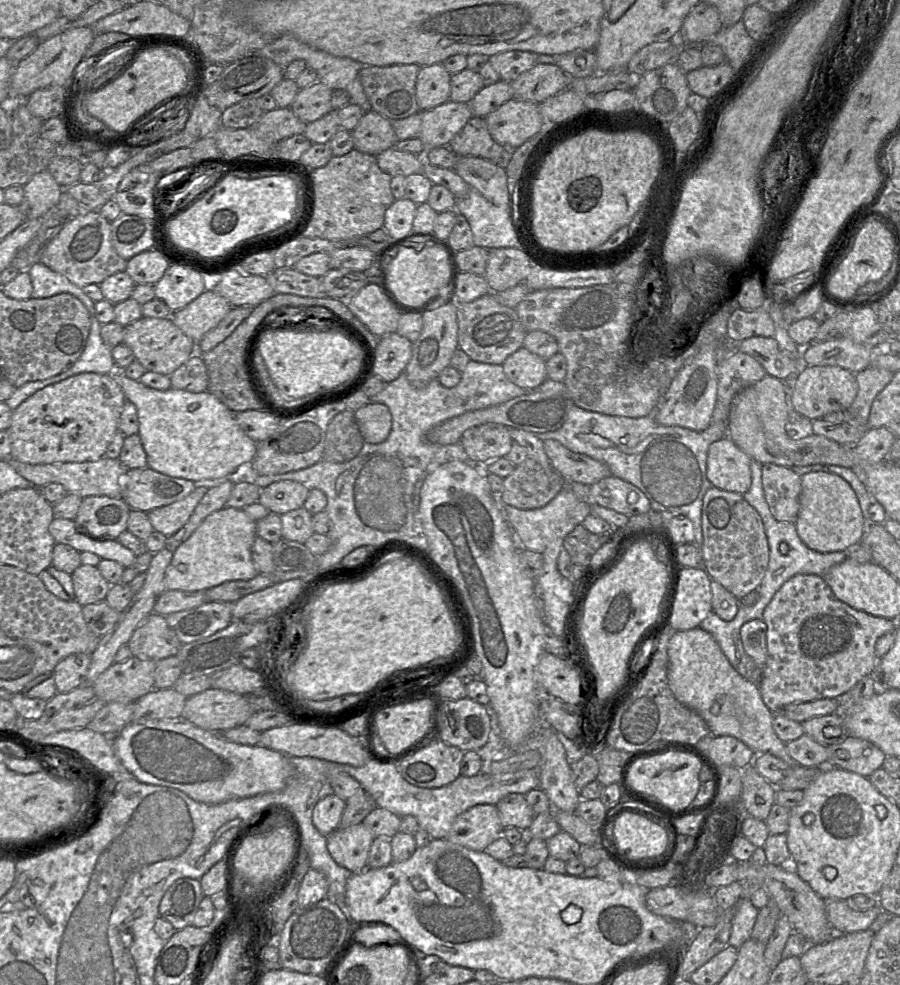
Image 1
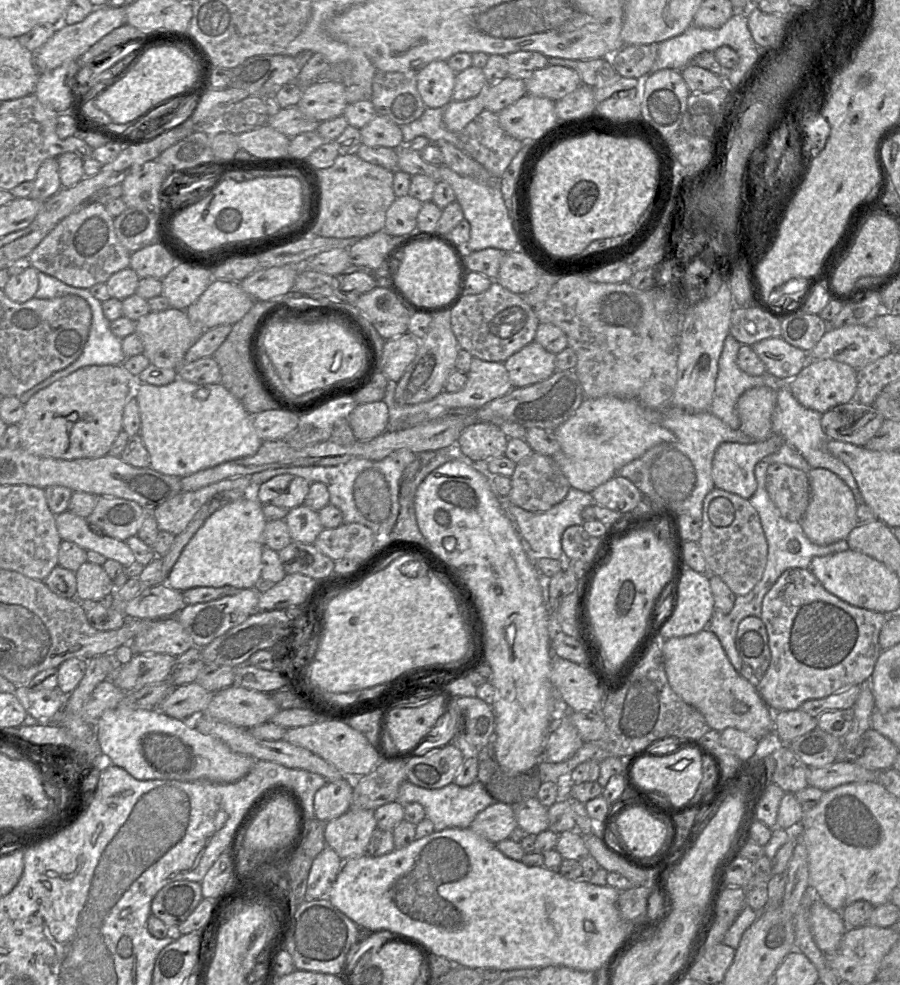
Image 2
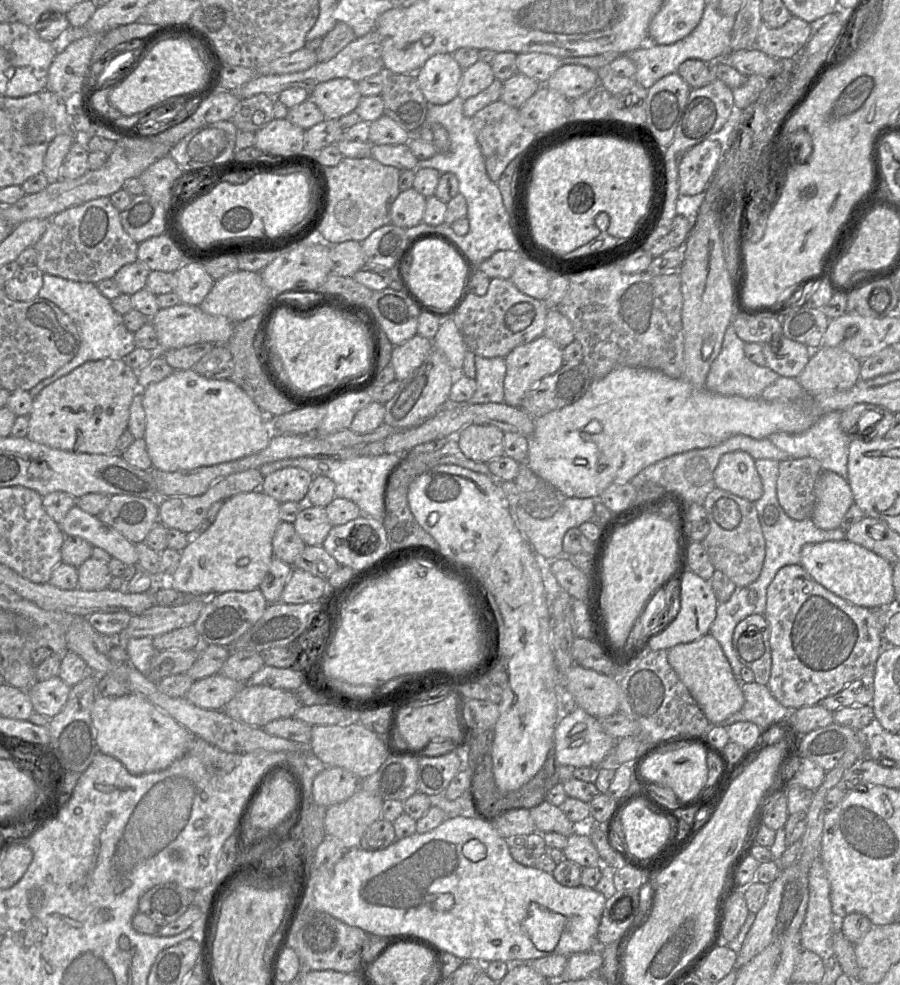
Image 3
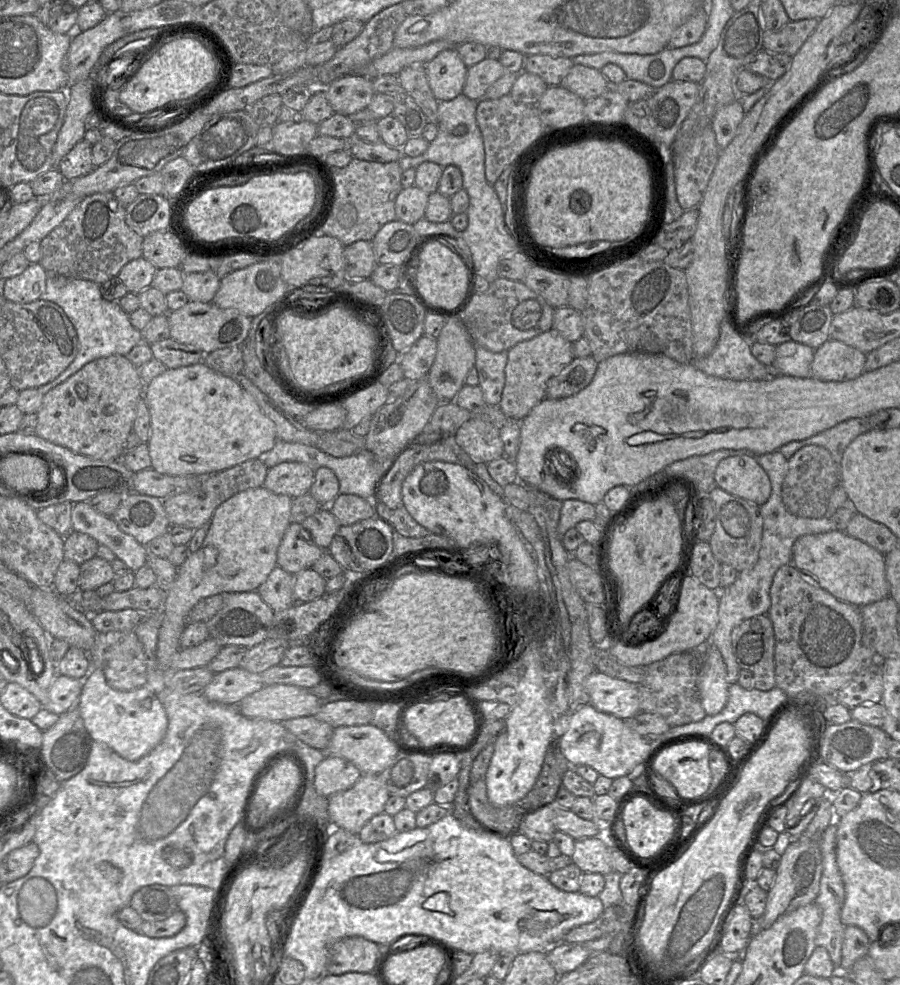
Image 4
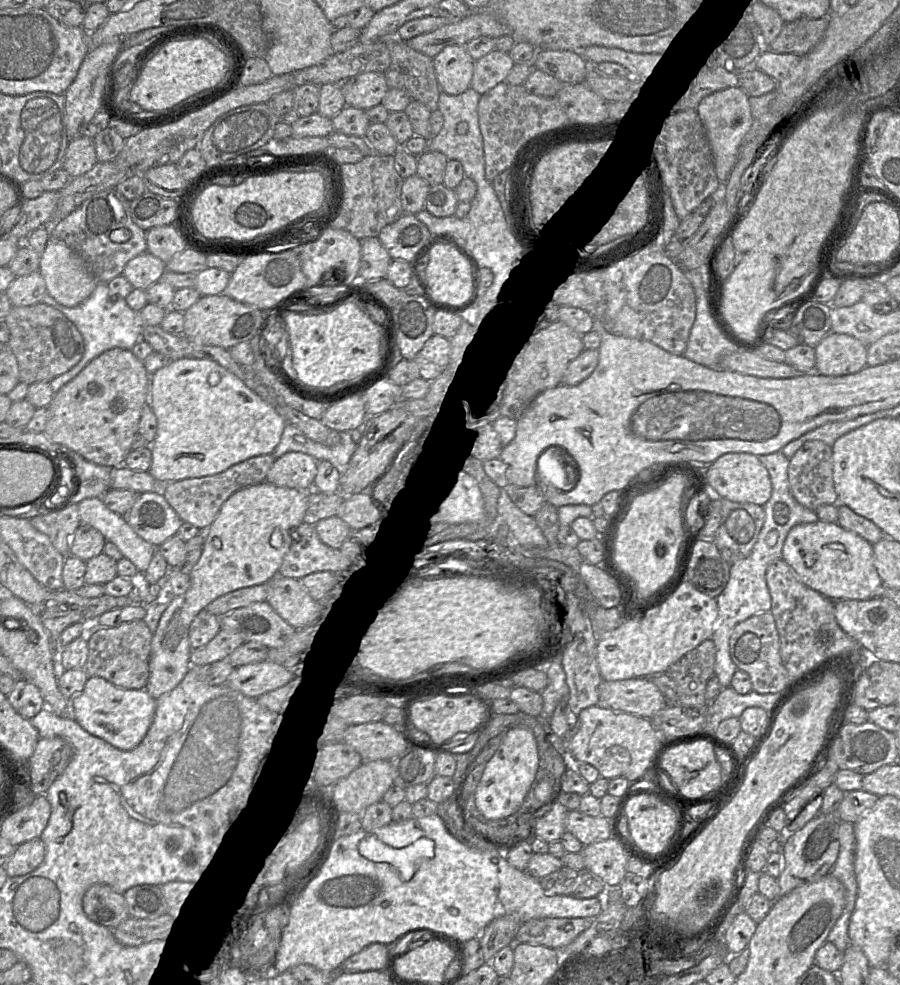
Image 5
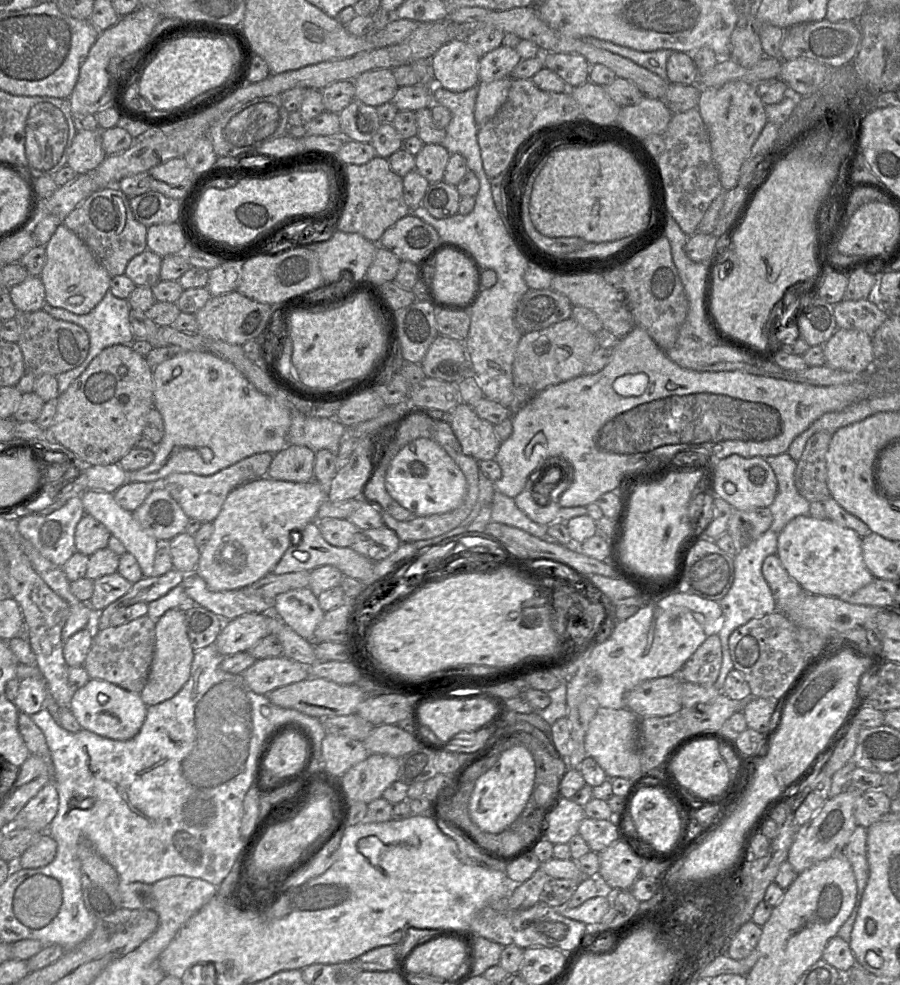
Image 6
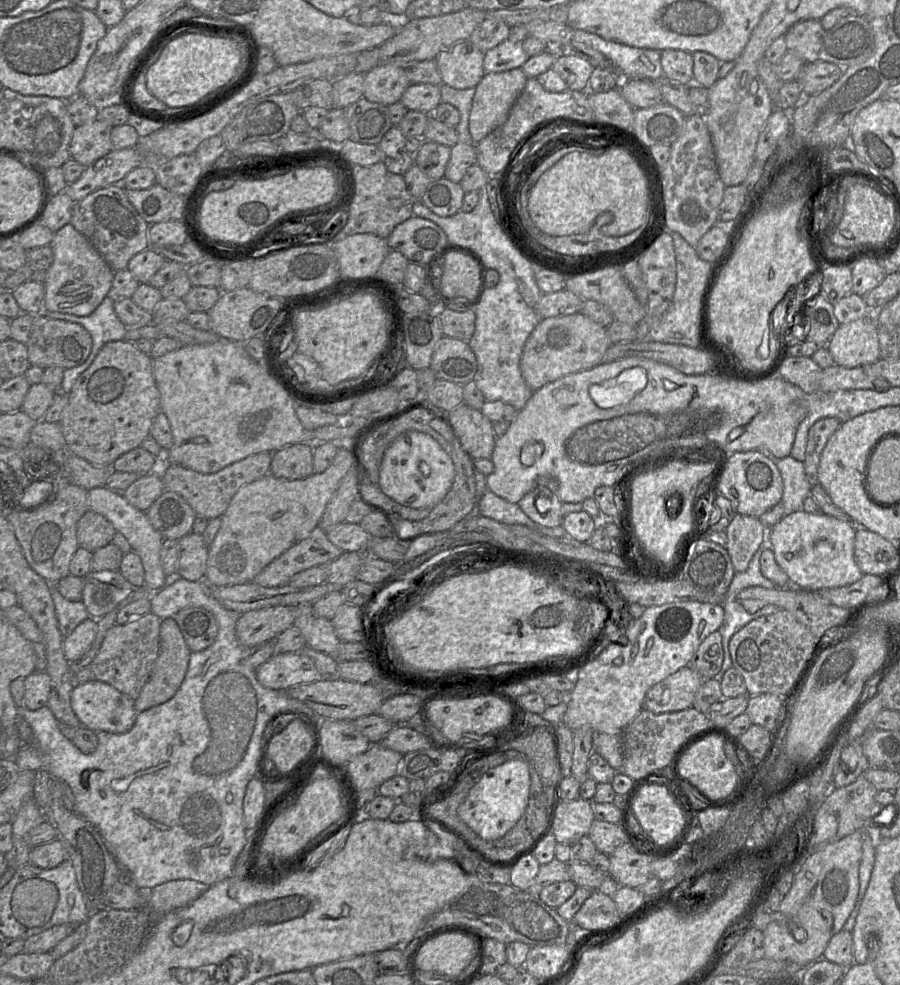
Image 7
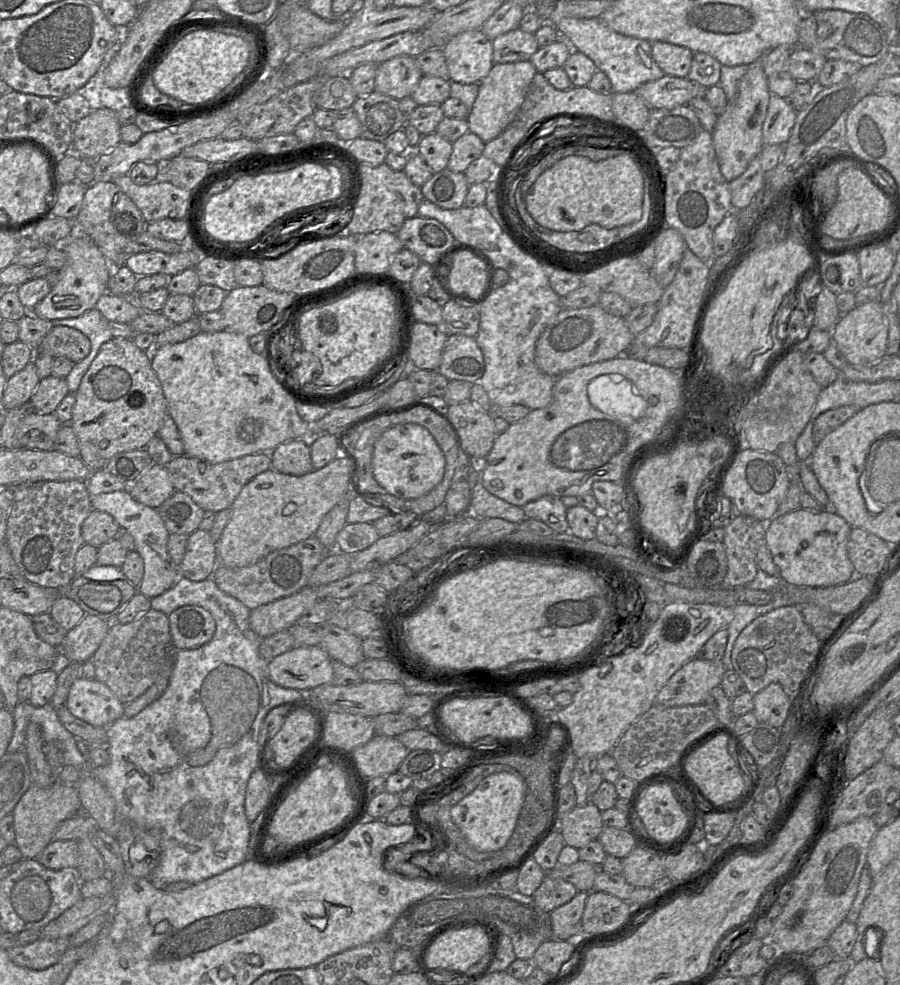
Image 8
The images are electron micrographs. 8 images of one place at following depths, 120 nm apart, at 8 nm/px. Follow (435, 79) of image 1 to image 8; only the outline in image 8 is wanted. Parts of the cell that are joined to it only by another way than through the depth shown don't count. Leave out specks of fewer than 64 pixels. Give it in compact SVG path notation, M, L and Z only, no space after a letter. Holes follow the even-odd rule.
M481 29L462 32L442 48L450 81L462 84L480 83L494 65L493 40Z

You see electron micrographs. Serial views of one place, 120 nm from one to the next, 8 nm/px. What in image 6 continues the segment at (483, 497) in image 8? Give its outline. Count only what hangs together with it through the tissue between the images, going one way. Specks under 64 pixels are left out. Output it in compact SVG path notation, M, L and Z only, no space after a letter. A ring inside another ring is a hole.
M495 491L492 502L491 522L497 522L521 529L540 539L547 539L546 527L532 521L510 498Z

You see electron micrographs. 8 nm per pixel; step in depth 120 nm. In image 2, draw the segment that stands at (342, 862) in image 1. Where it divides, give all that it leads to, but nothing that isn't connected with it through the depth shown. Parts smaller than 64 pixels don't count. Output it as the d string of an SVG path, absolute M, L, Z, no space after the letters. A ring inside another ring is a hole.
M349 809L325 823L326 846L345 861L367 853L373 832L377 829L375 810Z

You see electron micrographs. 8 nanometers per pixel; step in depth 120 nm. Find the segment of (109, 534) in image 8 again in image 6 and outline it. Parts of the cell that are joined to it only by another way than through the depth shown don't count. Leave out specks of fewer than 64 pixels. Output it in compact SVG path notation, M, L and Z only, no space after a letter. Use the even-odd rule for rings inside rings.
M85 514L76 526L74 543L77 552L88 557L108 546L111 534L108 529L94 517Z

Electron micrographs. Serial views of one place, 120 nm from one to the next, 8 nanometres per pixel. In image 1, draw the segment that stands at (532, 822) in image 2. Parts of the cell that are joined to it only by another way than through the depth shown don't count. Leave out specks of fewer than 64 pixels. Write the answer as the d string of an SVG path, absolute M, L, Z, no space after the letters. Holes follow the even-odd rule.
M511 793L501 799L496 807L503 828L516 827L527 831L535 817L524 794Z

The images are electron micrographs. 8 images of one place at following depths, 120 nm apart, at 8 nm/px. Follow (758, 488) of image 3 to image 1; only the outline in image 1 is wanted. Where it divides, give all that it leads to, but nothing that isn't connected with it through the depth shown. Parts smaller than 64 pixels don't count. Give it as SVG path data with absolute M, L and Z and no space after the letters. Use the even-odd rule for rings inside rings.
M725 436L709 447L707 478L716 488L744 494L752 483L751 462L751 457Z

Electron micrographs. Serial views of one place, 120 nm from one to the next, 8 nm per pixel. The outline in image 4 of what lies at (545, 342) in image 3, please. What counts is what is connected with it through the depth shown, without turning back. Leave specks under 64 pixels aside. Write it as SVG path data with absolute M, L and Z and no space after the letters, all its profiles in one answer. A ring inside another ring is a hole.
M554 328L517 343L508 350L505 385L498 404L499 408L510 420L521 421L546 397L548 380L557 375L573 359L572 343Z

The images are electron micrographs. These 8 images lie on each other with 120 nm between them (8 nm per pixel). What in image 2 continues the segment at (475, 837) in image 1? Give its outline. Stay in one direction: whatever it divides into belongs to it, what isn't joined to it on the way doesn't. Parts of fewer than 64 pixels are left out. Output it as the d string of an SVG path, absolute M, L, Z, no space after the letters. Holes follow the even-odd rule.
M495 801L476 815L469 828L481 837L497 844L509 838L510 833L517 826L512 805Z

